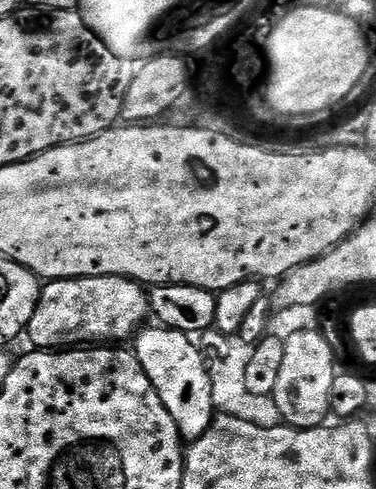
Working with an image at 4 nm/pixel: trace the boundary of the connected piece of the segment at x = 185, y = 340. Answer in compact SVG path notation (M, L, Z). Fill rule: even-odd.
M145 326L136 333L137 363L143 366L147 378L151 378L151 386L155 386L155 394L167 406L167 414L175 418L175 426L181 431L182 441L192 442L213 425L215 409L211 398L210 365L205 364L201 352L192 344L194 342L183 332L164 326Z

